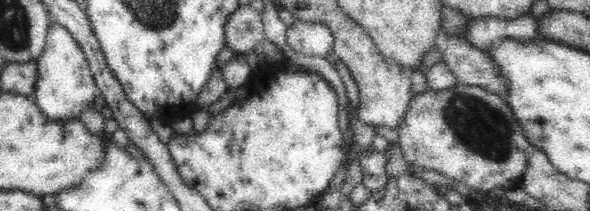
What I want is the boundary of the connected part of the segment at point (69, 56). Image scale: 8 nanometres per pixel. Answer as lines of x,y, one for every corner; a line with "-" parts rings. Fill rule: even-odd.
52,22
47,32
43,53
36,59
37,81
32,97
51,121
80,118
81,113
93,105
97,90
89,62
69,29

